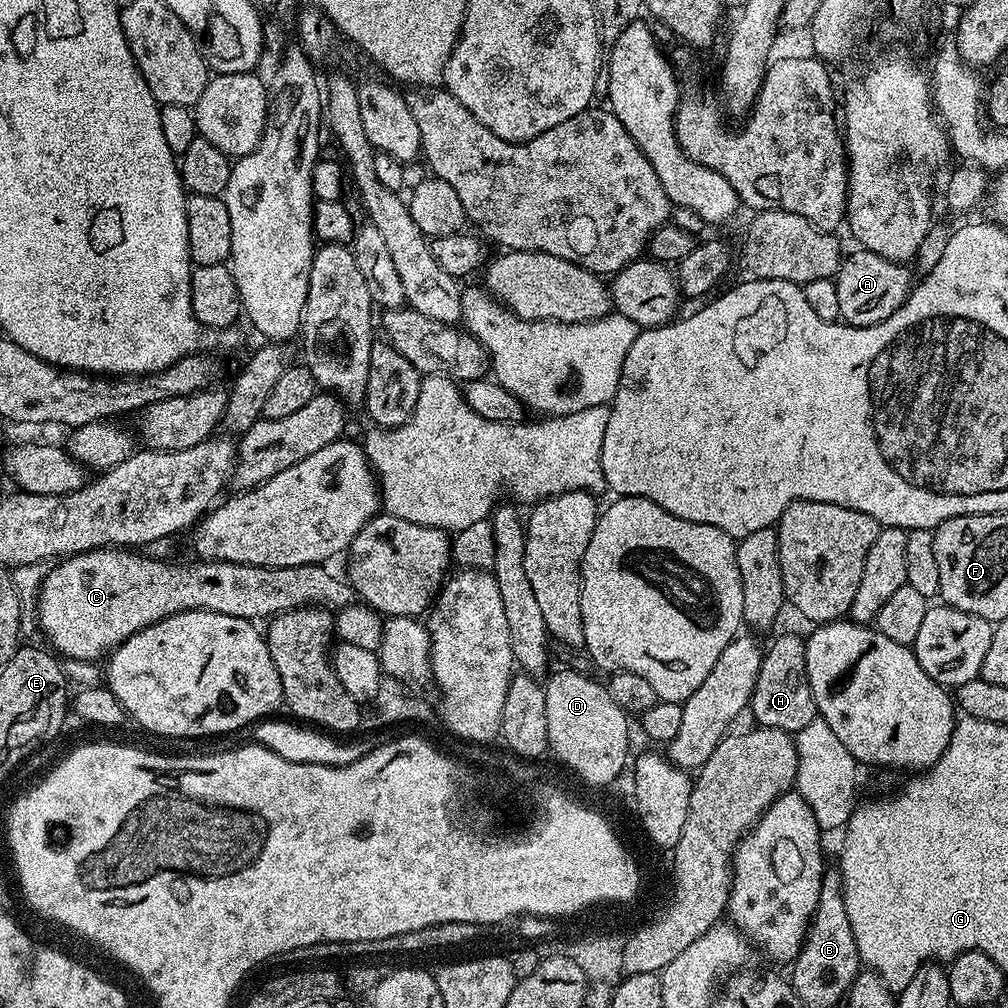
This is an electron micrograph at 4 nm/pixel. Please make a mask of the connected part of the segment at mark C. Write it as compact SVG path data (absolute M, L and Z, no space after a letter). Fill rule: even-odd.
M116 546L91 548L88 552L65 555L53 563L56 565L52 564L47 569L37 602L39 631L48 635L49 642L53 644L51 647L61 657L99 661L100 655L103 657L146 625L191 608L205 608L218 614L230 614L234 618L260 622L260 619L263 621L277 616L279 612L289 612L292 608L323 606L329 610L339 610L354 600L353 587L349 581L344 578L339 580L324 564L263 568L199 558L192 558L189 564L171 564L168 560L155 560L152 556L139 556L136 552L139 551L121 550Z

